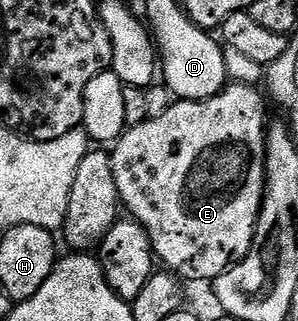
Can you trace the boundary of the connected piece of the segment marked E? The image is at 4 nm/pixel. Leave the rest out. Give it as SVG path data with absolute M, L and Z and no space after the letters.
M226 83L219 94L215 94L206 100L177 100L173 102L166 112L150 115L139 126L126 127L120 140L112 145L111 155L113 169L115 170L115 186L121 195L121 204L130 217L145 227L145 233L149 235L149 243L158 261L161 260L168 271L178 277L189 280L206 280L212 282L225 273L238 258L246 256L253 245L253 235L257 229L257 219L261 213L261 199L265 193L265 134L267 131L267 119L265 120L266 97L257 93L258 89L251 84Z

